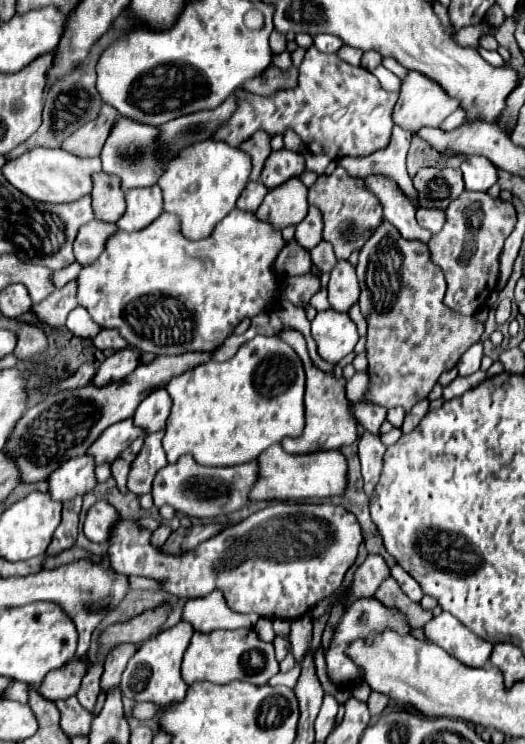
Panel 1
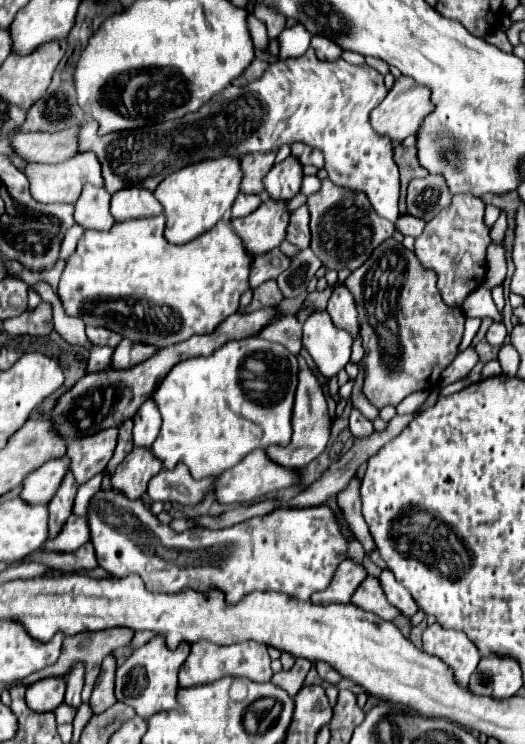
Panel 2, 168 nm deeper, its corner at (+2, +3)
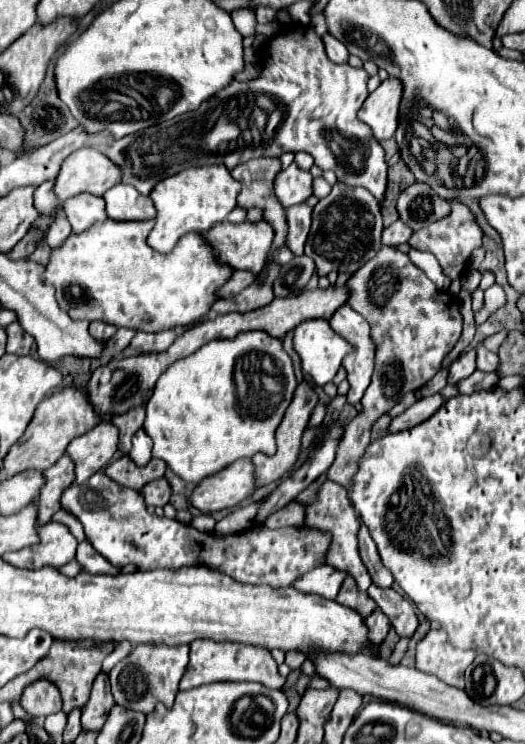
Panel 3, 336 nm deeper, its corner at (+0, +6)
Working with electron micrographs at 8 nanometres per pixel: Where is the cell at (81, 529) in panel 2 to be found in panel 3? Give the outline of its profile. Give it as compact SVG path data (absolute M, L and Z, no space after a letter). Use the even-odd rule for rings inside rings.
M47 523L37 527L39 543L25 547L21 551L5 553L3 561L21 569L41 569L41 567L63 567L75 557L77 539L61 523Z

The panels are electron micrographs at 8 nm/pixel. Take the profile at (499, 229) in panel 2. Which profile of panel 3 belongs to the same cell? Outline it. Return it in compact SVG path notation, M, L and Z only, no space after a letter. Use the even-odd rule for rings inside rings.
M496 283L493 284L484 292L484 307L474 313L476 325L484 323L495 310L503 307L505 303L506 295L503 288Z

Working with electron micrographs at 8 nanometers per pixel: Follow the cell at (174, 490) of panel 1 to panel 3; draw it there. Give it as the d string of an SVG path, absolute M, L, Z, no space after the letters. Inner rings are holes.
M163 477L155 479L143 487L143 497L145 497L145 505L165 507L171 497L171 487L167 485L167 481Z

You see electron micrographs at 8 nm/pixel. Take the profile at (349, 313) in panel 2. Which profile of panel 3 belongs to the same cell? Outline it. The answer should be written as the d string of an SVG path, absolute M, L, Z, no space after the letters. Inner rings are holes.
M347 303L341 305L339 311L335 311L329 323L331 323L331 329L341 337L345 337L353 347L353 351L343 359L343 367L347 369L347 381L351 383L347 401L355 405L361 401L373 375L375 343L371 339L371 331L369 331L371 327Z

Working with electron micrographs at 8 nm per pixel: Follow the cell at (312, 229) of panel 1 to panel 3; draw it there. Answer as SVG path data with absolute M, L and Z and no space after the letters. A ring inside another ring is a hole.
M301 203L301 205L293 205L287 209L287 223L289 223L289 235L287 235L287 247L295 253L295 255L303 255L303 247L309 235L309 227L311 227L311 207Z

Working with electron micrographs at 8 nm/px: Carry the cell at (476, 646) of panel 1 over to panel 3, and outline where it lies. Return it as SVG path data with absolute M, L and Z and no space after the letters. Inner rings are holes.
M443 629L429 631L419 643L415 651L415 667L423 673L435 675L451 687L463 689L463 673L475 659L475 651L465 651L447 639Z

